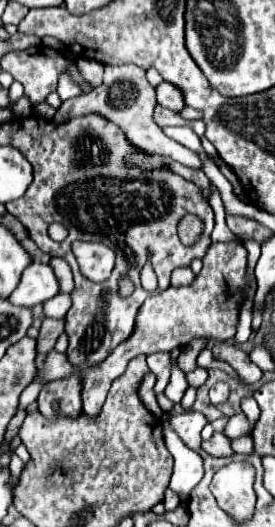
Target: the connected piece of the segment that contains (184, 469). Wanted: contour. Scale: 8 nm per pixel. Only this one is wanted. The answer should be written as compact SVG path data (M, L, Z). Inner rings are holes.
M166 420L164 424L164 438L166 448L174 456L174 474L170 478L170 488L180 496L182 506L188 504L192 488L204 478L204 460L198 452L190 450L180 436L174 432L172 424Z

